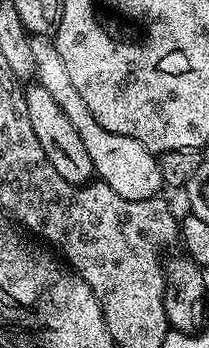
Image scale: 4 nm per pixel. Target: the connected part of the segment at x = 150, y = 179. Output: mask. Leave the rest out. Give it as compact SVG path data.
M33 36L30 40L30 49L34 51L35 77L38 79L38 85L46 88L46 92L50 92L51 98L62 107L62 112L66 112L68 119L73 122L78 136L82 136L82 145L86 147L86 153L90 155L96 169L95 177L110 188L114 188L118 196L126 196L126 200L157 197L165 189L159 157L151 154L142 144L138 144L138 140L130 140L130 136L106 132L106 128L102 128L102 124L94 120L90 108L86 108L86 100L78 96L70 75L66 73L66 64L51 37Z

